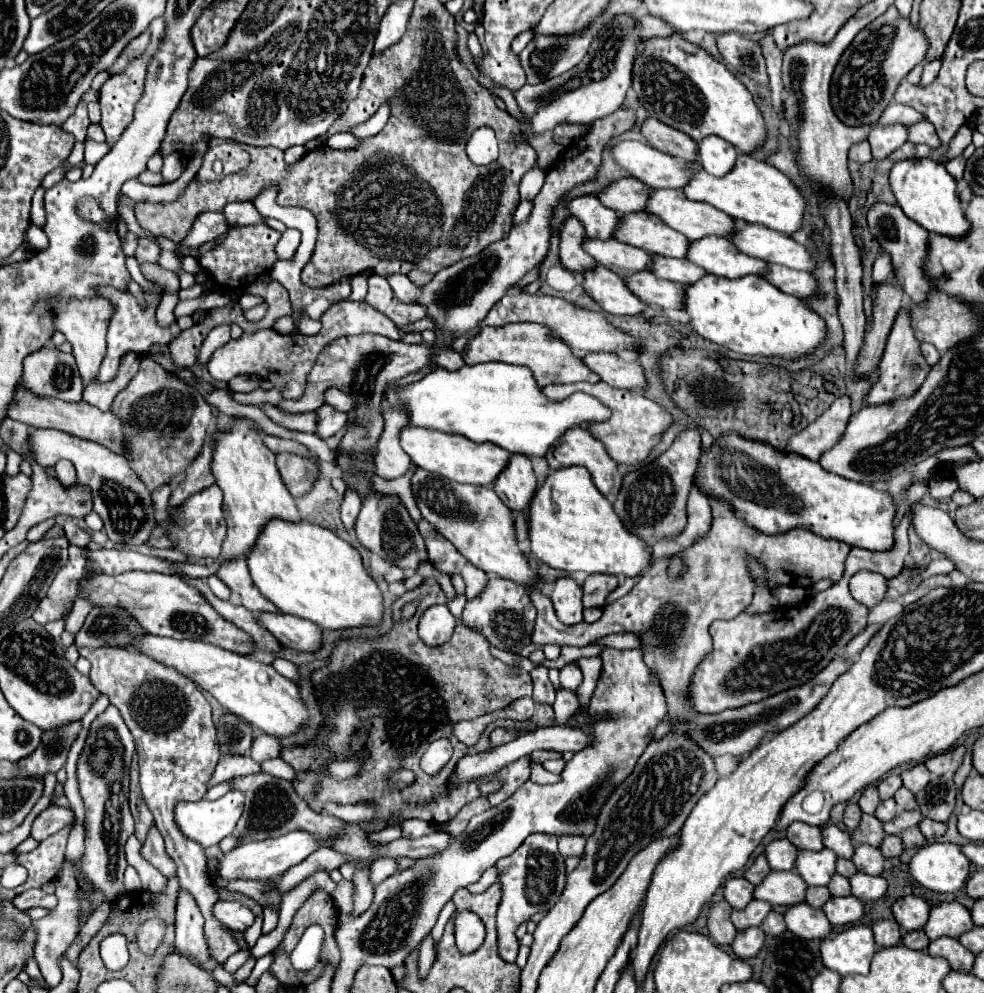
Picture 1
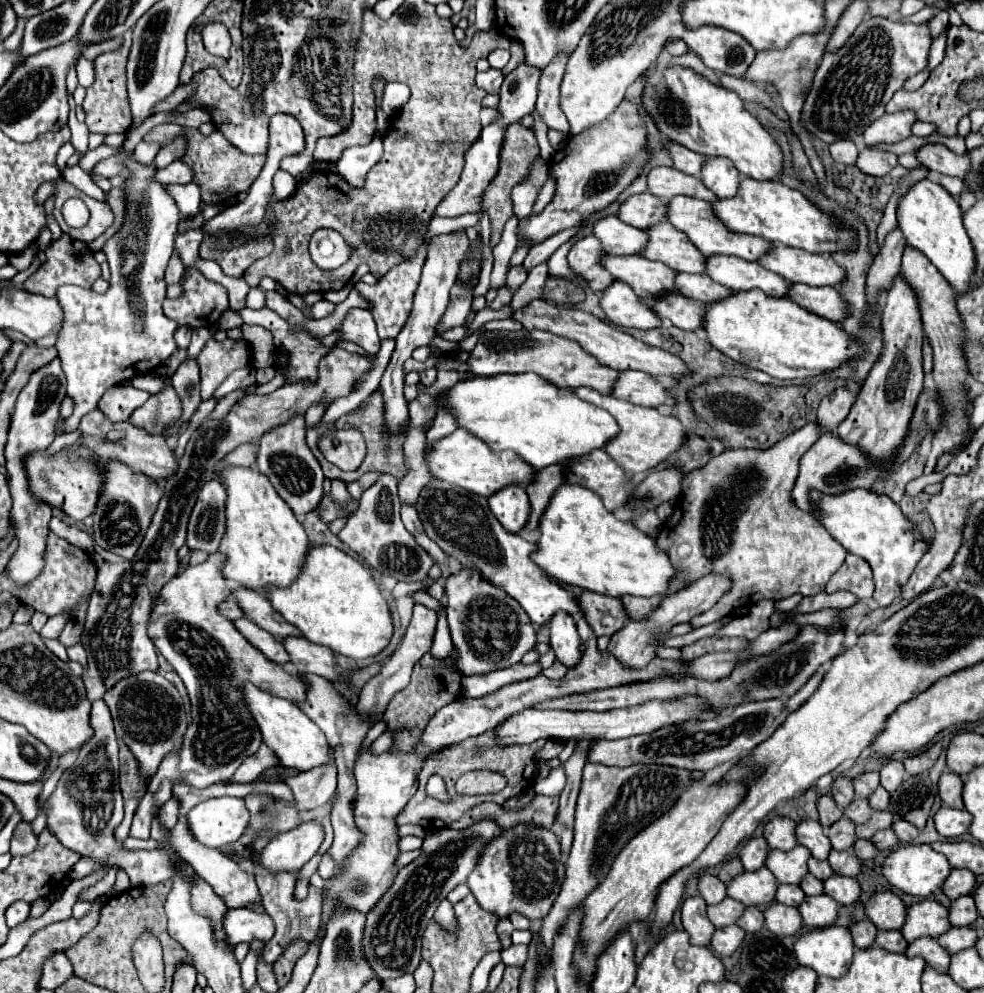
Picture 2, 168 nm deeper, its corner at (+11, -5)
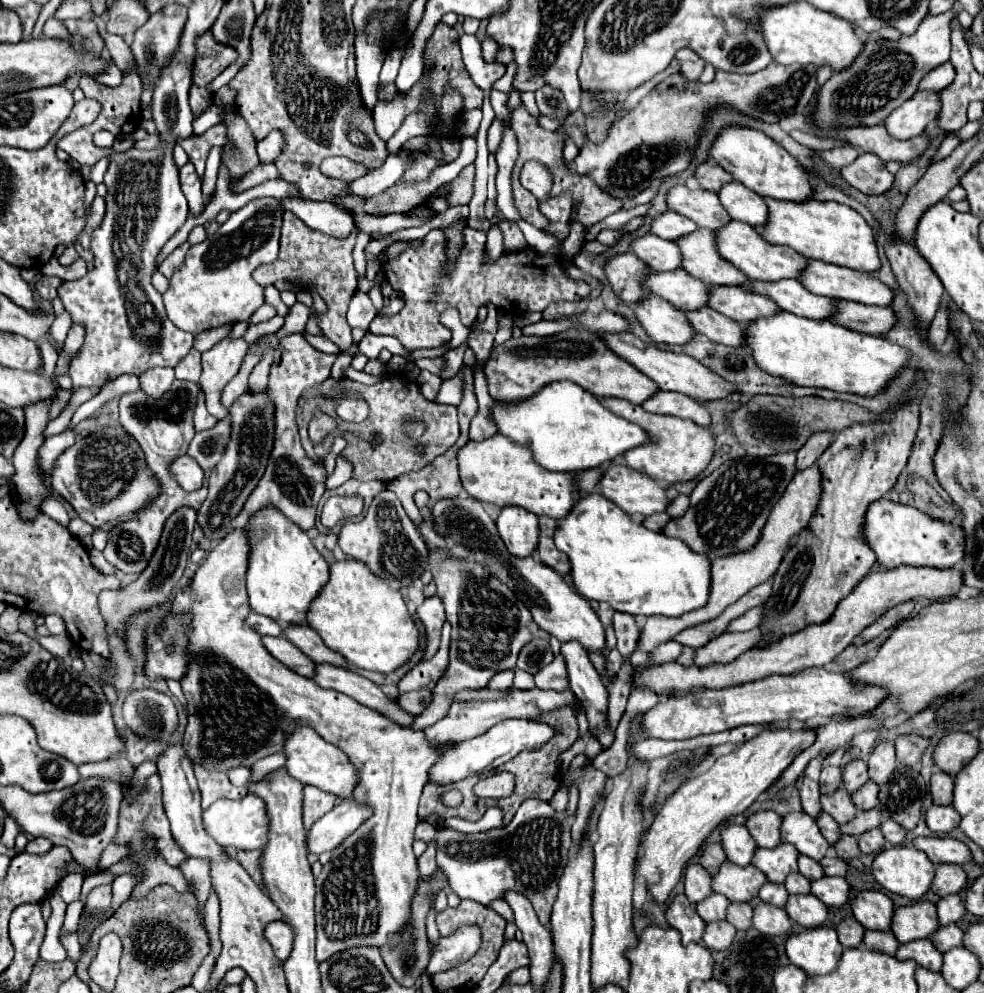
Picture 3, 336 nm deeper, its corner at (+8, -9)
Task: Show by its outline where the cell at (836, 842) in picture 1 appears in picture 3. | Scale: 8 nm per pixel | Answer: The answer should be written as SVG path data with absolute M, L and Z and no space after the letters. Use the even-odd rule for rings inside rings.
M786 813L780 823L782 841L792 843L800 855L806 855L814 861L826 857L828 841L822 837L816 821L806 813Z

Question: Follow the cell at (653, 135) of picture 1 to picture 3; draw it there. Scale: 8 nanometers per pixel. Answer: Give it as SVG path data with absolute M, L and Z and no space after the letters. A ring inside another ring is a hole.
M702 163L702 165L698 165L698 169L696 169L696 179L698 179L698 183L700 183L702 189L714 191L714 193L718 193L724 183L734 181L734 177L732 177L728 171L724 171L724 169L718 167L718 165L712 165L712 163Z

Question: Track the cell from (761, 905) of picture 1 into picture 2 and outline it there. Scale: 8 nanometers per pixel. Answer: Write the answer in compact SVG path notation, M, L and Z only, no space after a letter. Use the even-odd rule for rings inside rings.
M731 897L707 909L707 917L717 929L737 923L737 917L741 917L741 913L745 913L745 905L741 905L739 901L733 901Z

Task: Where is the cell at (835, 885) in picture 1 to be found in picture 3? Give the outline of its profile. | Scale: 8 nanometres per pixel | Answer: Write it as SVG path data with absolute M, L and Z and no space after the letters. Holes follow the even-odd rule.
M790 873L784 881L788 893L810 893L810 881L800 873Z

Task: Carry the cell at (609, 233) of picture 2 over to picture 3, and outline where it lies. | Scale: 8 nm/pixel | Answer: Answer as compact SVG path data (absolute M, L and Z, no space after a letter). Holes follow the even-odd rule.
M656 235L640 237L632 243L632 251L648 265L652 265L654 271L672 271L682 267L682 255L680 247L674 241L664 241Z

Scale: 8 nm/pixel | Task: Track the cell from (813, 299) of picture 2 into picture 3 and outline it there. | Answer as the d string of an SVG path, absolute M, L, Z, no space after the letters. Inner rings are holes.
M836 301L836 309L838 309L838 315L834 323L848 327L852 331L858 331L858 333L886 335L896 325L896 313L892 311L892 307L868 307L868 305L860 305L854 301Z

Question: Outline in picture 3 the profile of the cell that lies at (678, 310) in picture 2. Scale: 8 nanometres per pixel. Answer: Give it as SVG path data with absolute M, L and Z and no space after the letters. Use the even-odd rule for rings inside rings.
M704 307L700 311L690 311L688 319L692 327L700 335L706 335L710 341L730 347L744 347L744 323L732 321L710 307Z

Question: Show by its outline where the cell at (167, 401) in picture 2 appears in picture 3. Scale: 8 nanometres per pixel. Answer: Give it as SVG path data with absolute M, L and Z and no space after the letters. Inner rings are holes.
M168 367L148 369L148 373L142 373L138 379L140 379L140 387L146 395L160 399L174 381L174 369L168 369Z

